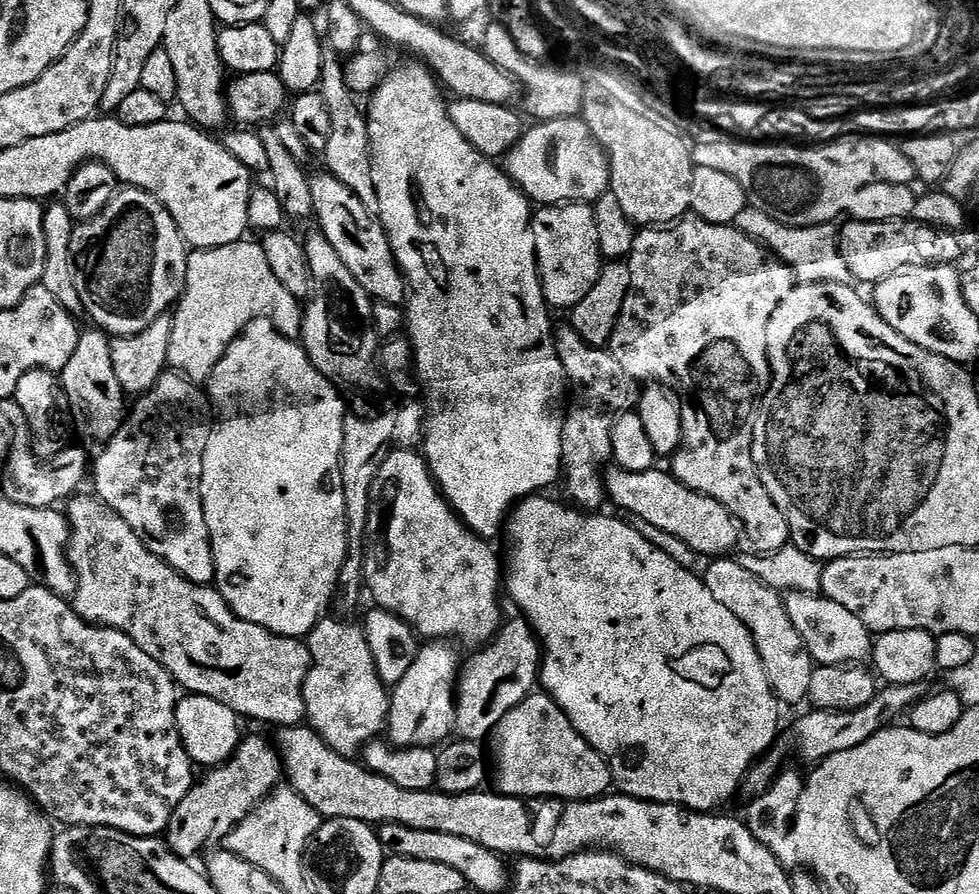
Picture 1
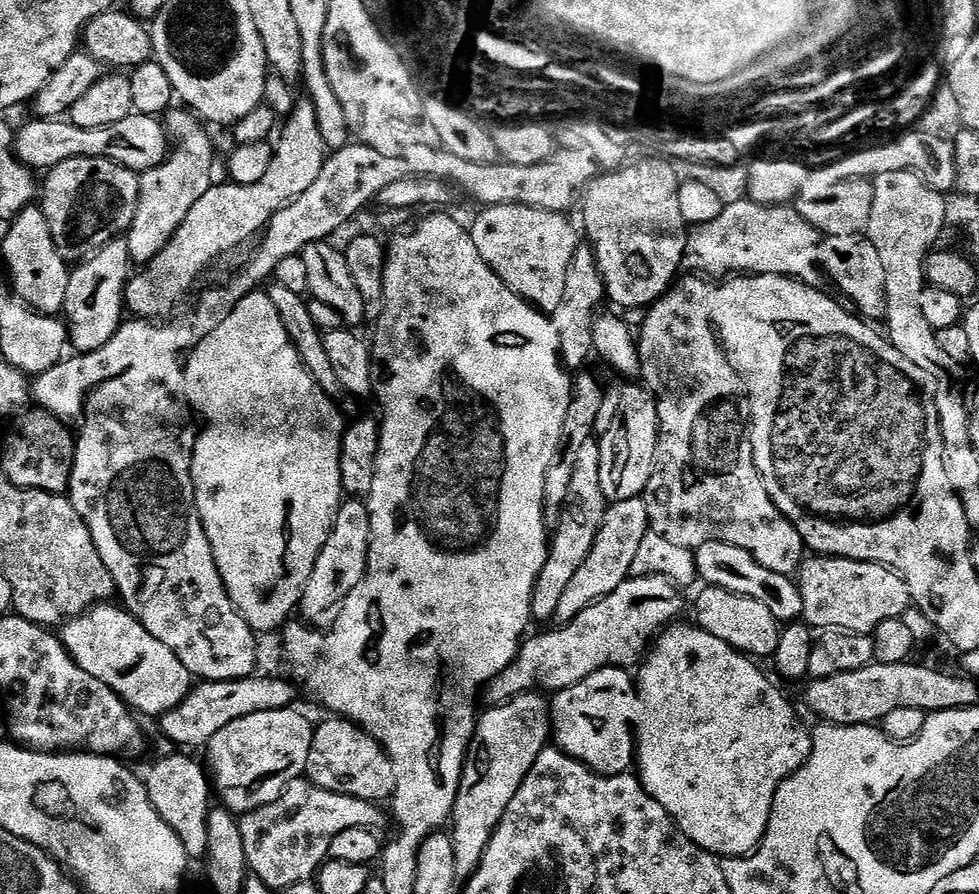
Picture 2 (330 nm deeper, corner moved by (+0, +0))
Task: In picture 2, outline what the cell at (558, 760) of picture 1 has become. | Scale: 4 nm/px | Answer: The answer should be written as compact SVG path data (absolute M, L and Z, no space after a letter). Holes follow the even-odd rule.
M603 668L590 674L590 678L578 682L578 686L570 686L555 693L550 703L552 736L555 747L561 752L600 776L622 776L633 767L634 713L638 708L638 684L631 671Z

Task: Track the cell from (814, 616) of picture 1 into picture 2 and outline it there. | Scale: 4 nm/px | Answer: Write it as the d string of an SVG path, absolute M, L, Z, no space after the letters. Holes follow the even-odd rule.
M710 542L695 549L696 575L705 585L714 588L725 588L734 594L742 594L746 598L754 598L774 614L781 622L796 622L803 617L802 594L797 581L792 576L774 574L774 570L766 570L746 550L738 546L730 546L722 542Z

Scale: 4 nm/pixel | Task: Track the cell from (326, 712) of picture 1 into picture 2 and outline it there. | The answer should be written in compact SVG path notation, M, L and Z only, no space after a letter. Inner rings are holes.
M356 498L343 501L335 516L335 526L319 552L318 562L311 572L310 581L300 602L300 614L309 625L324 630L332 626L339 607L355 586L358 586L368 568L370 518L367 505Z

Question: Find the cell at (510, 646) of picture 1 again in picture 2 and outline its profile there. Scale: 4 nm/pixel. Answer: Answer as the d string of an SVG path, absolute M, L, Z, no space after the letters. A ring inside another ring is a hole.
M640 496L630 498L626 502L609 503L604 515L604 524L598 530L598 538L586 554L586 562L577 564L574 578L564 584L562 598L558 598L558 608L554 617L557 625L569 624L582 610L586 610L594 602L606 598L624 580L632 576L634 558L638 555L638 546L642 546L642 538L650 531L646 506Z

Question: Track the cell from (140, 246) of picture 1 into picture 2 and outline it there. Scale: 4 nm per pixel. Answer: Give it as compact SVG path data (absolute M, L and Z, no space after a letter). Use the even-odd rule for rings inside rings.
M70 158L58 166L54 166L42 180L42 207L44 217L50 226L50 234L54 244L58 246L58 254L62 254L65 262L83 262L105 248L111 240L123 237L132 227L138 202L140 201L140 176L123 168L121 164L113 164L102 158Z

